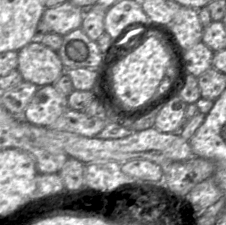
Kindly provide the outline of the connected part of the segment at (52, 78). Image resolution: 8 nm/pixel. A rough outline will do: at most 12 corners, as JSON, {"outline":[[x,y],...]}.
{"outline":[[32,40],[18,51],[24,81],[53,85],[65,68],[58,52]]}

